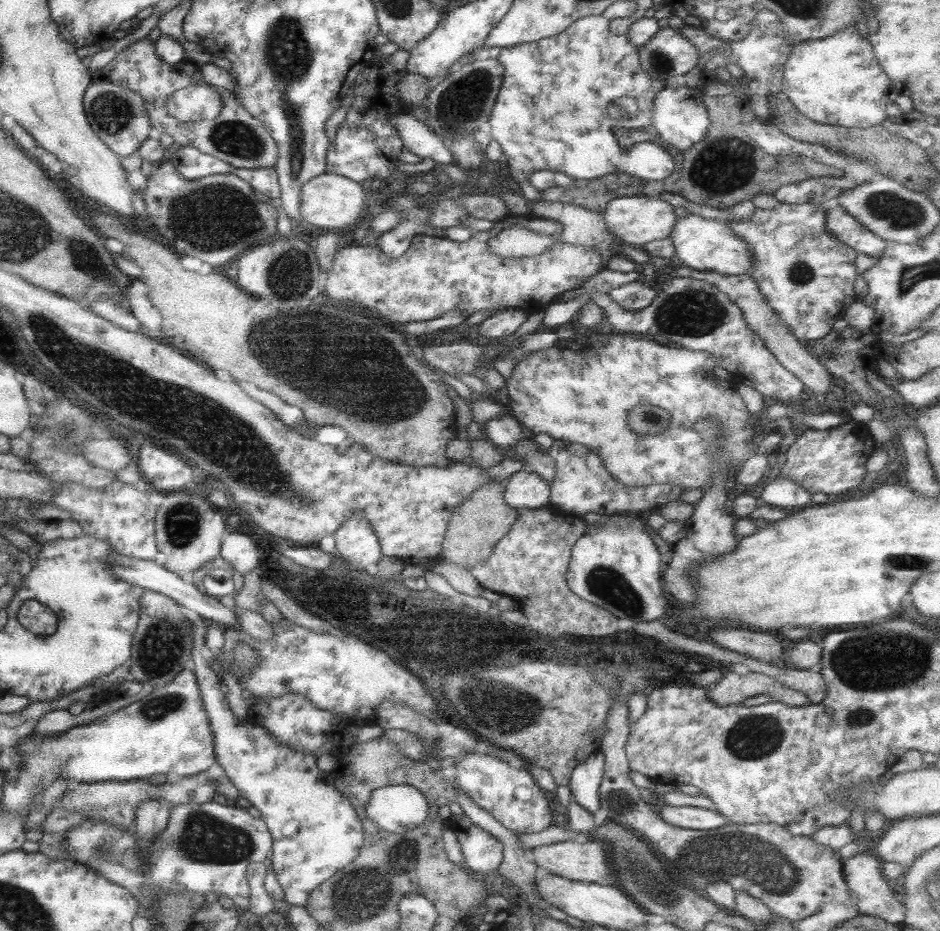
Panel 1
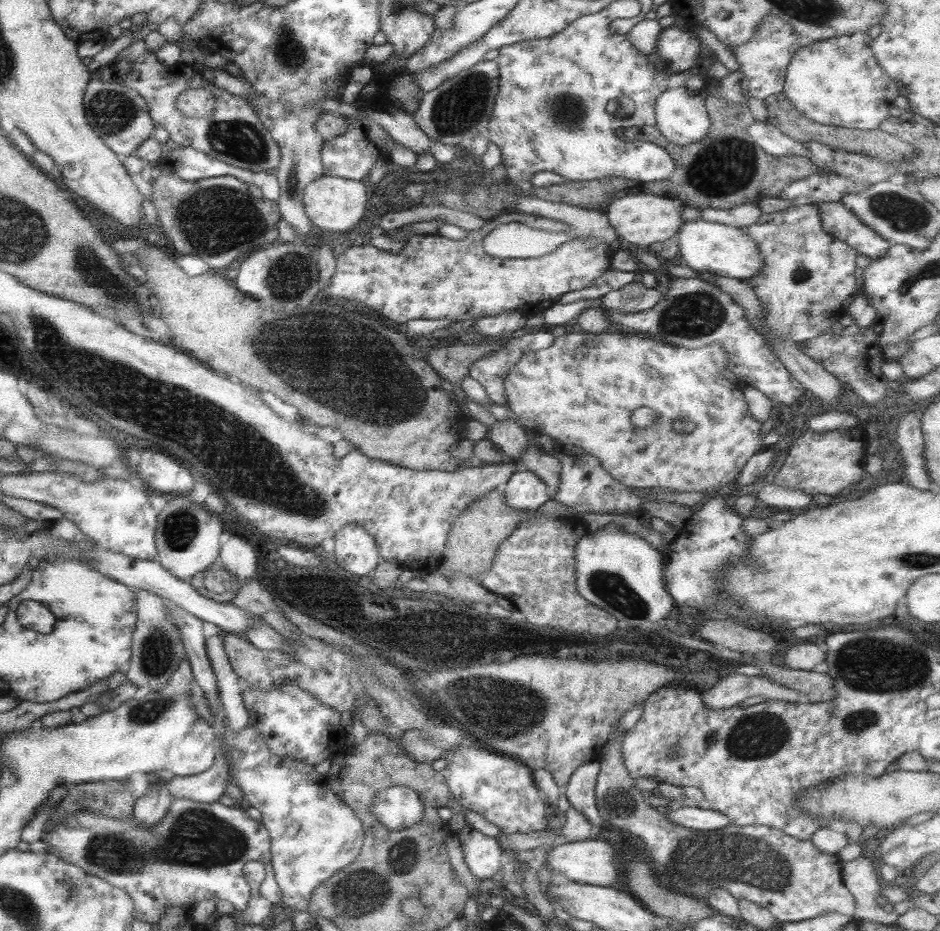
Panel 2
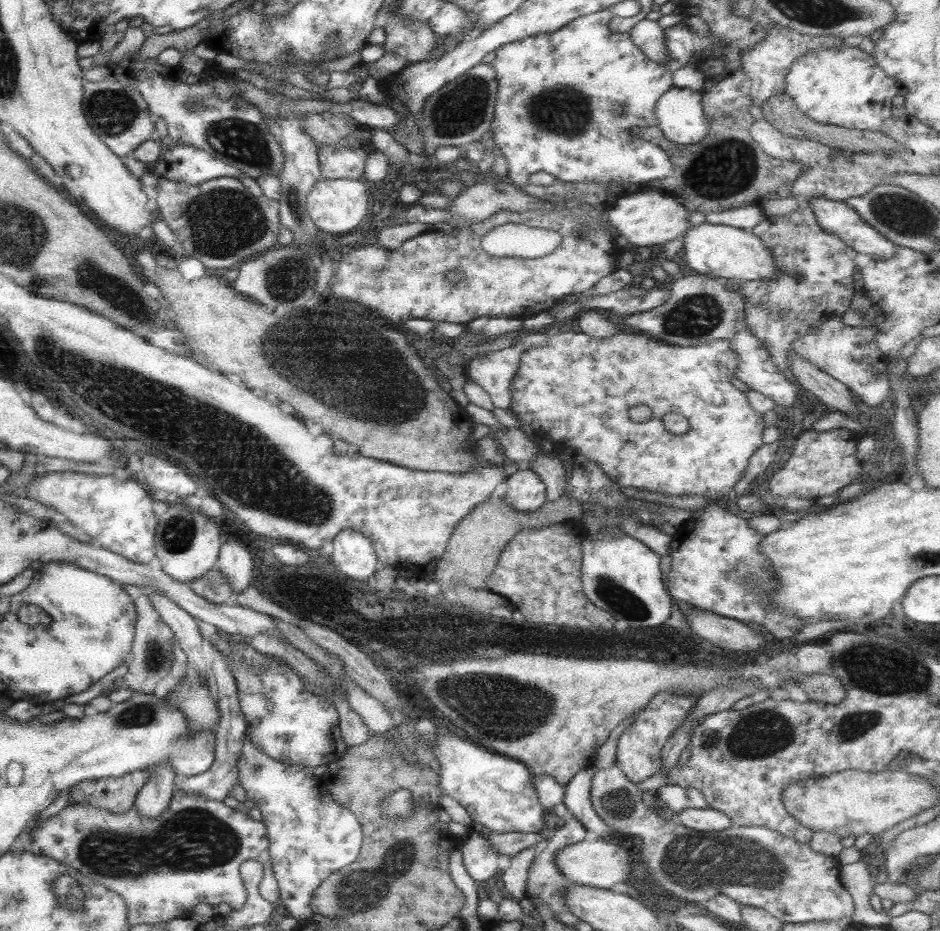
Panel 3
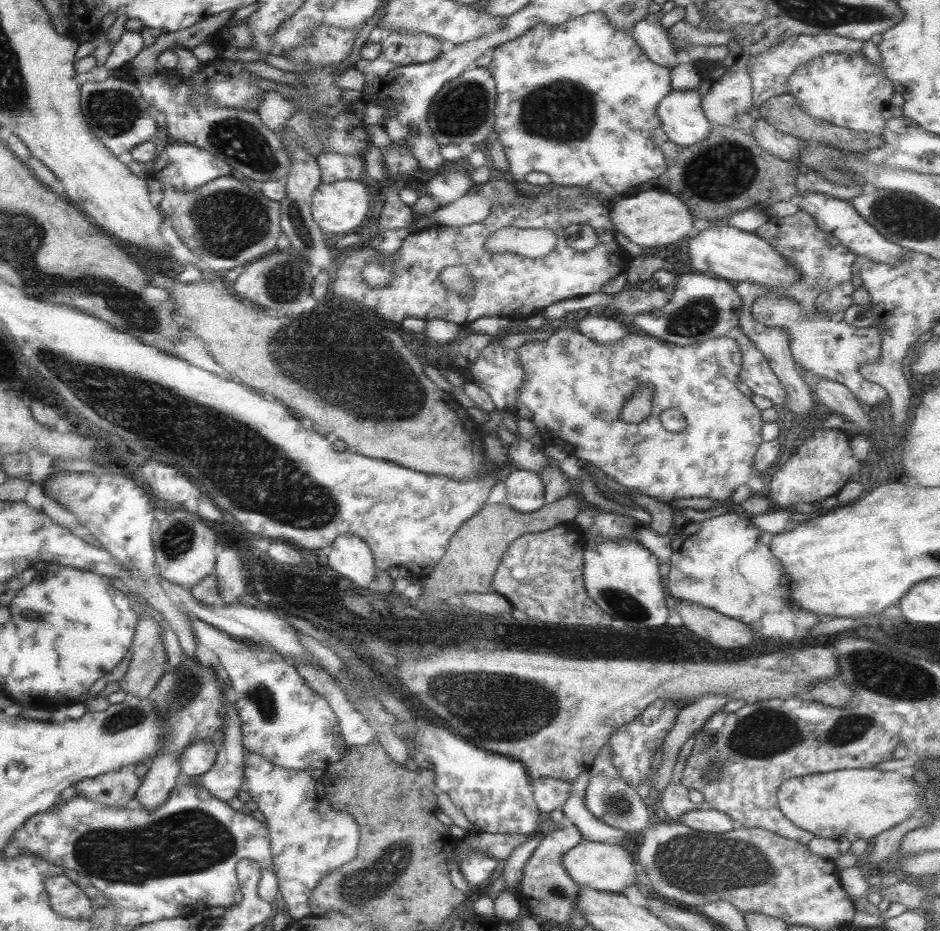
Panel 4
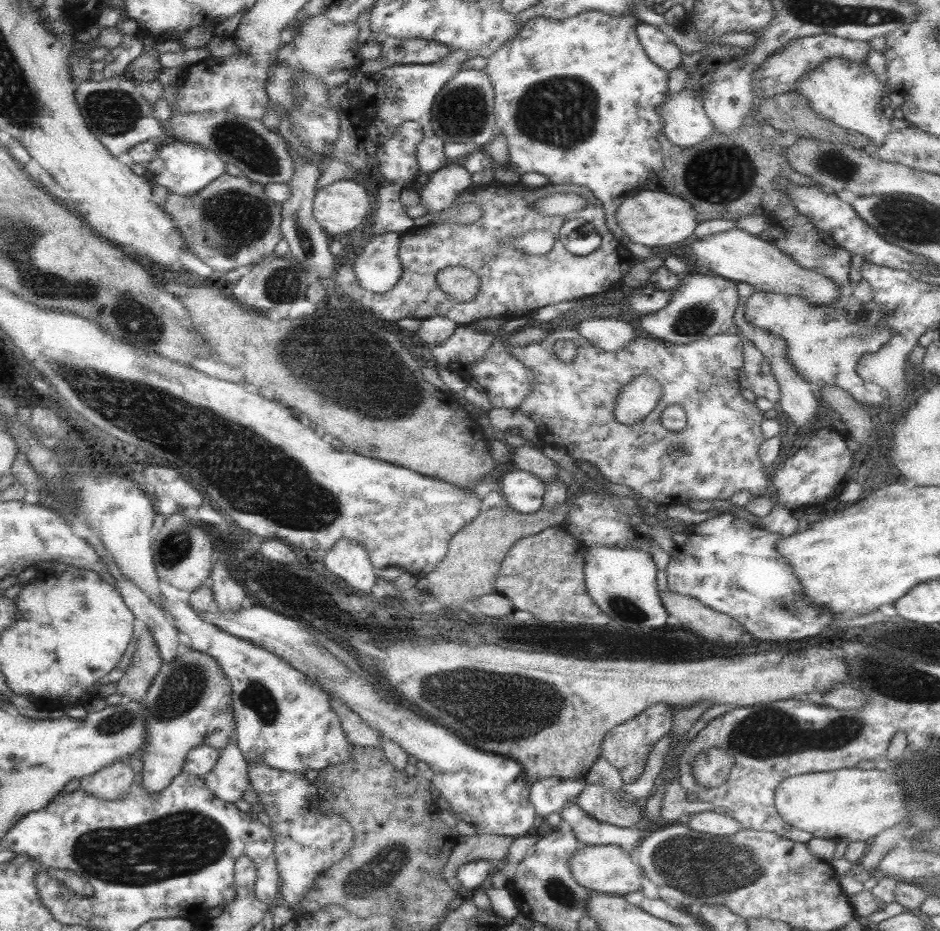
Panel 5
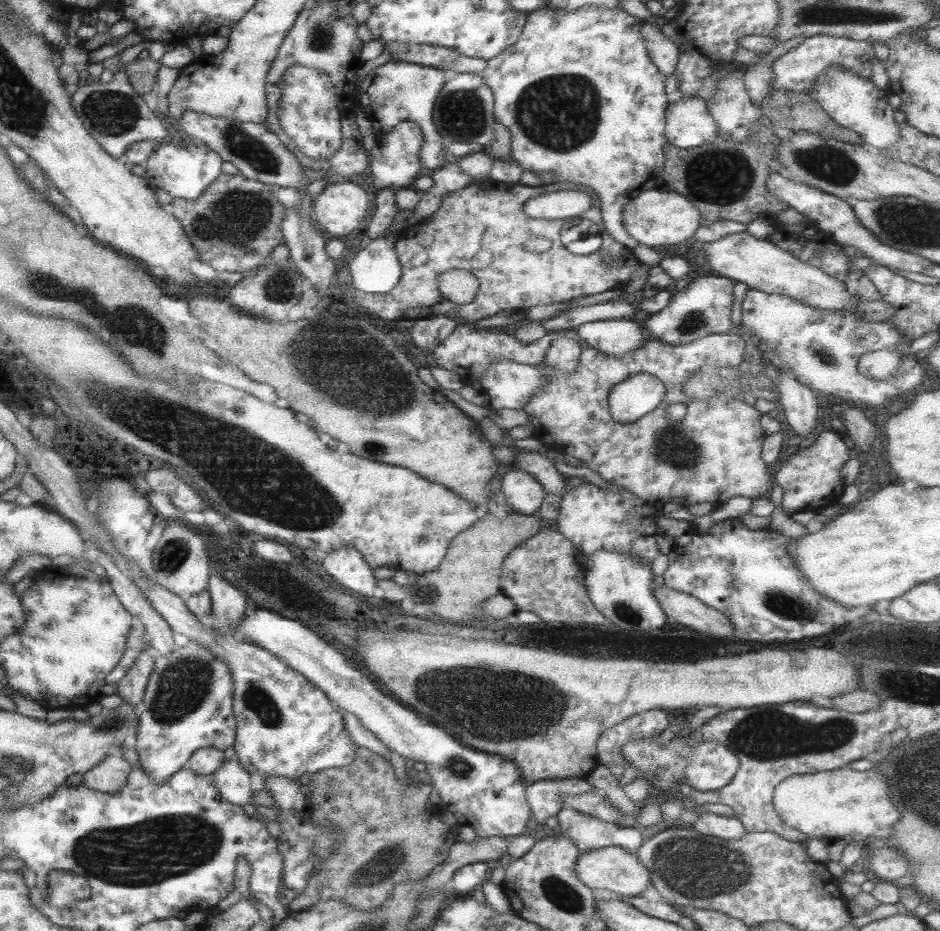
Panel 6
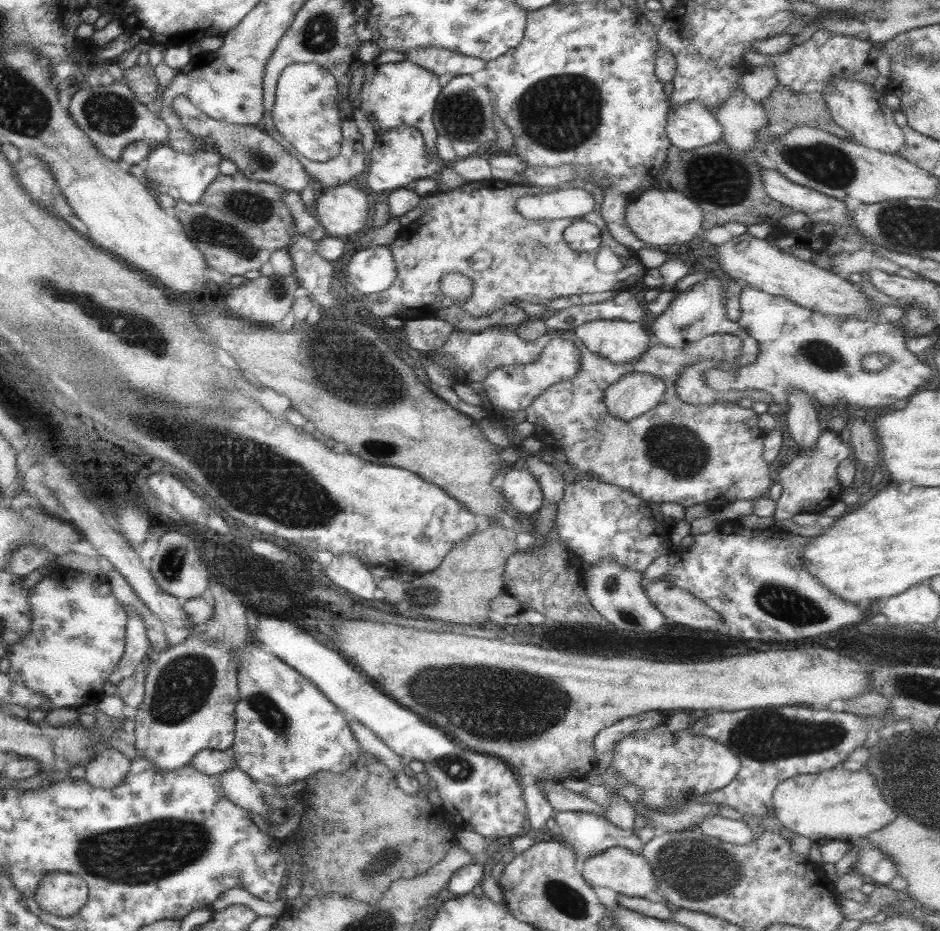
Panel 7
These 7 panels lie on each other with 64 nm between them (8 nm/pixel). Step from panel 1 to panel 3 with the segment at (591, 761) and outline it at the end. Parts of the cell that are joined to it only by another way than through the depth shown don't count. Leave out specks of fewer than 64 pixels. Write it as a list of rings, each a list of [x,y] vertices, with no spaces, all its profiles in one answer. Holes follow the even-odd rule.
[[[591,764],[575,773],[564,785],[562,803],[572,818],[585,828],[585,832],[591,832],[597,839],[609,842],[610,836],[615,832],[601,821],[589,803],[589,789],[595,771],[596,768]]]

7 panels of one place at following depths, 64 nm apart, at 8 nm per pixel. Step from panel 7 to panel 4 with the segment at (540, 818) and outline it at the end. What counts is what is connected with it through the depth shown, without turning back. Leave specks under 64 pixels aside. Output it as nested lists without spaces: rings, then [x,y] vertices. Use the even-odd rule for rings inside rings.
[[[537,777],[530,783],[533,802],[542,816],[553,810],[559,810],[563,806],[563,802],[569,798],[570,782],[549,777]]]

